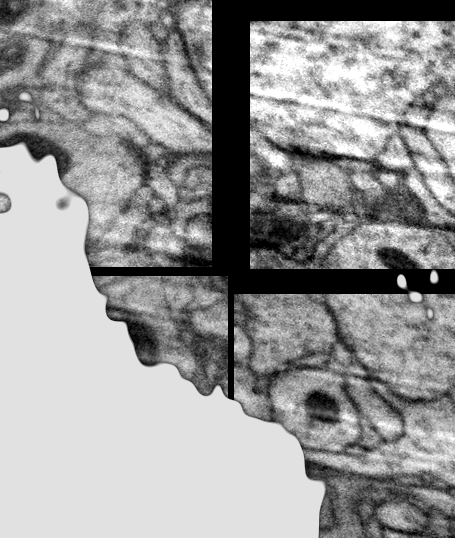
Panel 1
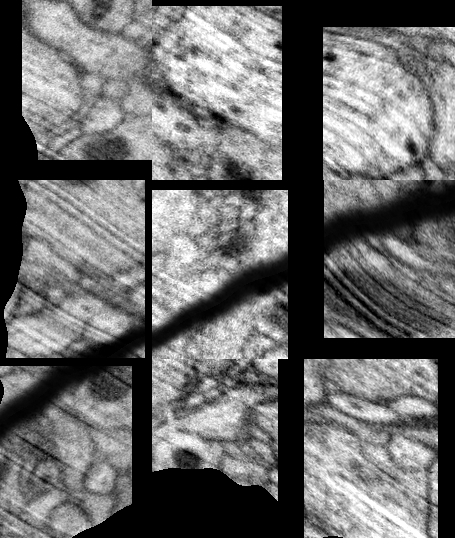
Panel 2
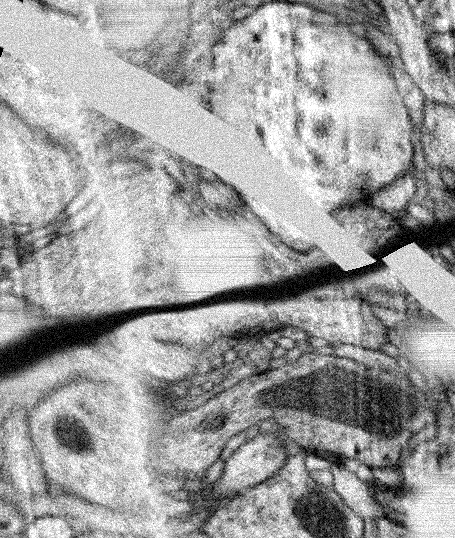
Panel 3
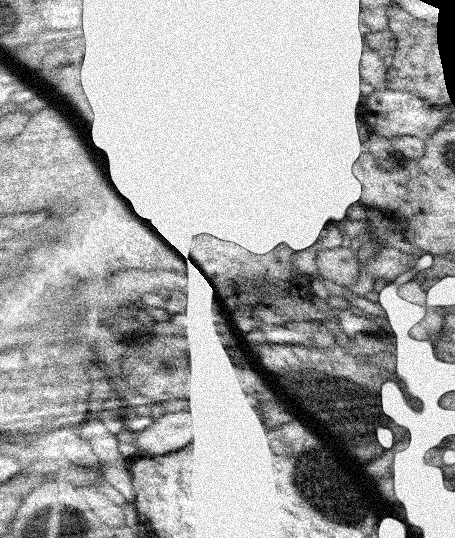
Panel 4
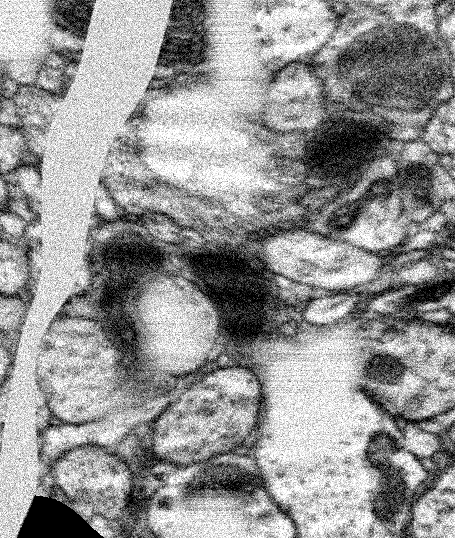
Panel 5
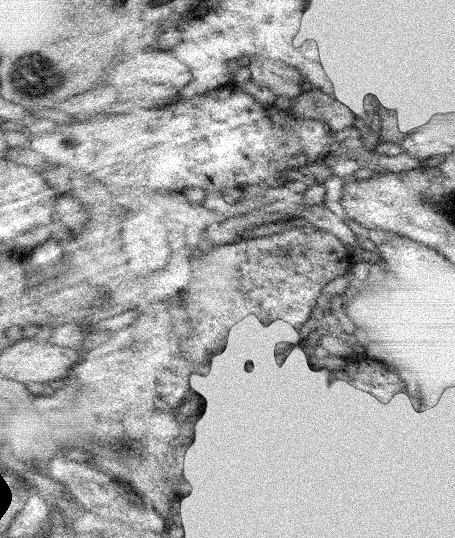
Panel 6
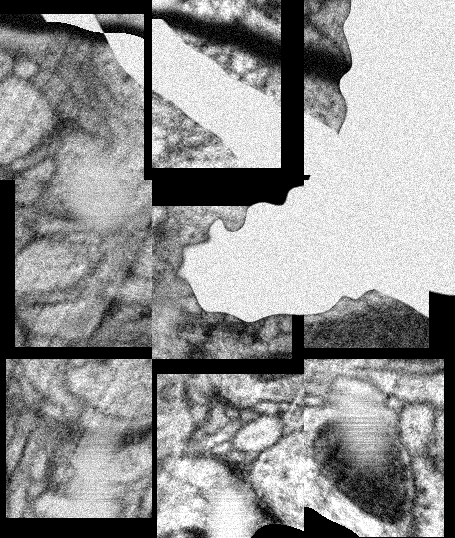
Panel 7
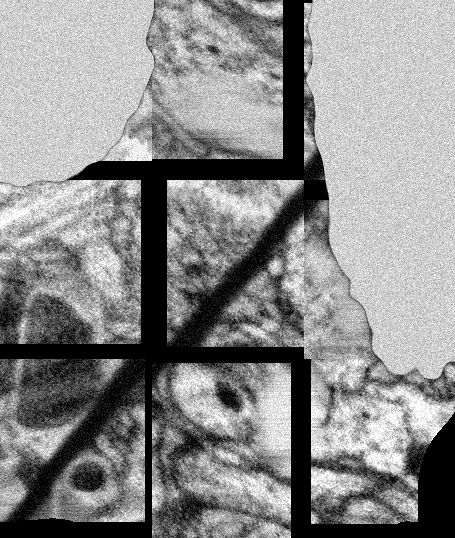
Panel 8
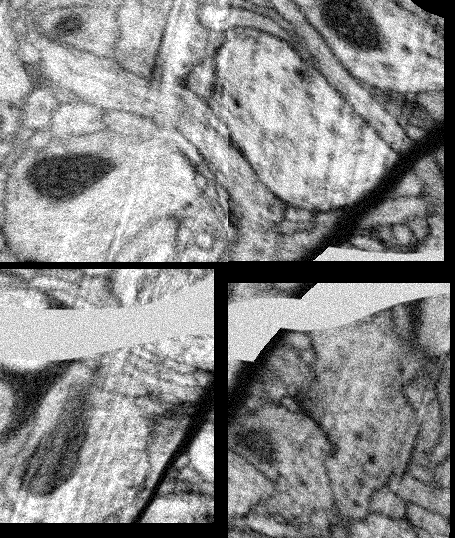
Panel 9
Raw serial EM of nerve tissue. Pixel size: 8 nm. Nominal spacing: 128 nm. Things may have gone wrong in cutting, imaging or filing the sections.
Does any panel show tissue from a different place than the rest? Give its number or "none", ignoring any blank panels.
5

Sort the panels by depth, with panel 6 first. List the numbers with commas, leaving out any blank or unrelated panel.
6, 7, 4, 3, 2, 9, 8, 1

